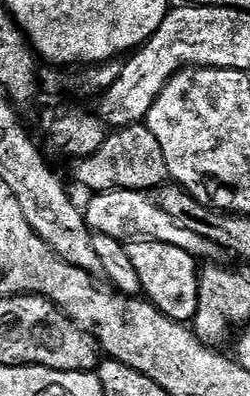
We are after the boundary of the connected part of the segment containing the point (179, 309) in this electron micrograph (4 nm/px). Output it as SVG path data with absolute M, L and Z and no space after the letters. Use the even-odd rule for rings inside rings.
M152 239L128 242L126 248L129 261L137 271L142 294L157 310L165 313L165 317L190 324L199 308L200 268L195 256L185 253L185 249L177 249L177 245L165 245Z

